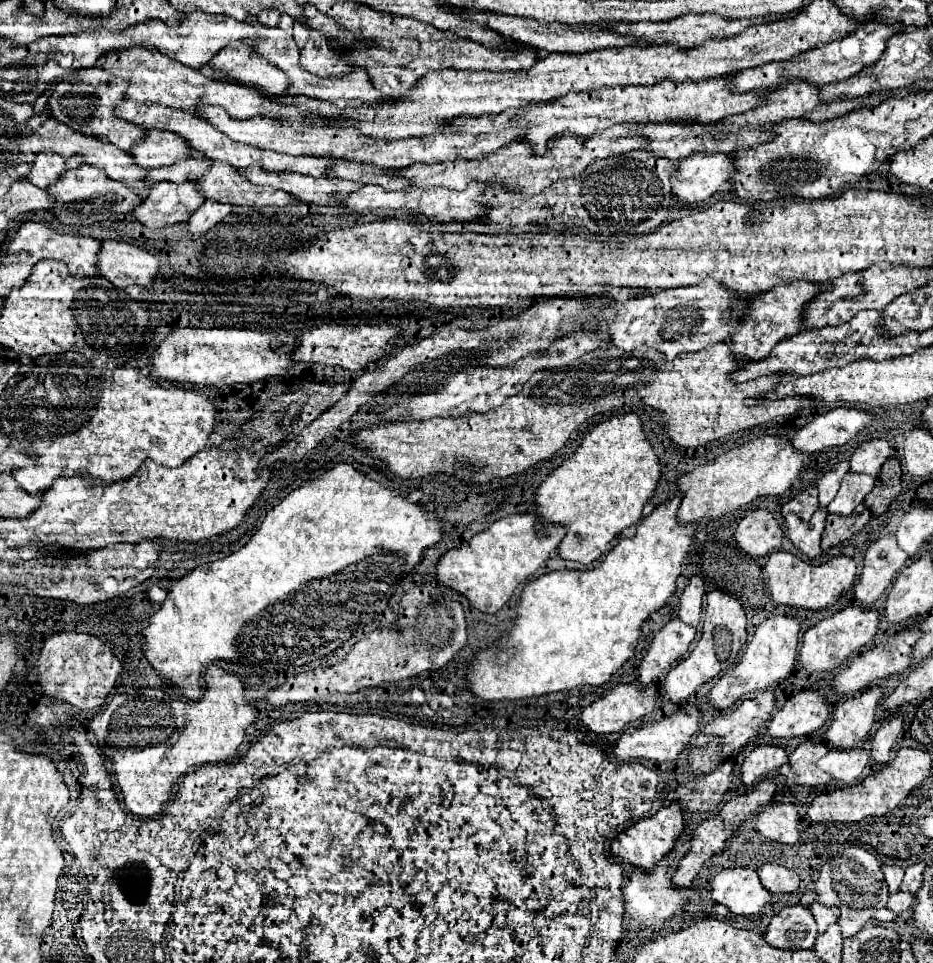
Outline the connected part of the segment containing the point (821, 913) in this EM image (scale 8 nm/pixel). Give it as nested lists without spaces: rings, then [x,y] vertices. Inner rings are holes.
[[[811,903],[809,909],[817,921],[819,933],[823,933],[831,923],[837,923],[837,919],[839,919],[839,909],[835,909],[835,907],[827,907],[823,903]]]

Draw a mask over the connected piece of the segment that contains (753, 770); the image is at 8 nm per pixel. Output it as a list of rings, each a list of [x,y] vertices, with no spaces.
[[[757,745],[751,755],[743,761],[741,779],[745,785],[753,785],[755,781],[763,779],[765,775],[779,769],[783,763],[789,761],[789,755],[779,745]]]

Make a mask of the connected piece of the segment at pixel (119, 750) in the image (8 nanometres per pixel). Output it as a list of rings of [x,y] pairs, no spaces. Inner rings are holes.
[[[213,665],[203,677],[201,689],[203,693],[199,693],[197,699],[181,699],[173,703],[115,695],[105,711],[95,715],[89,723],[89,731],[95,733],[101,755],[111,763],[123,803],[133,815],[153,817],[161,813],[175,783],[189,769],[219,763],[239,753],[245,729],[255,721],[253,707],[243,699],[245,689],[241,679],[223,673]],[[111,737],[135,737],[137,741],[111,741]],[[151,737],[165,737],[165,741],[153,741]]]

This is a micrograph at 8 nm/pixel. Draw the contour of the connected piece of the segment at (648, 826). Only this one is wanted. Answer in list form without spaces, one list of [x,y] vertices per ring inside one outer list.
[[[675,801],[675,803],[671,803],[669,807],[659,809],[653,817],[643,819],[643,821],[637,821],[637,823],[631,825],[629,829],[621,831],[621,833],[613,839],[611,851],[613,851],[615,857],[621,857],[621,859],[625,859],[625,861],[629,861],[629,863],[645,869],[645,871],[651,871],[651,869],[655,867],[655,863],[671,851],[671,847],[675,845],[675,841],[677,841],[677,837],[681,835],[681,831],[683,831],[683,817],[681,817],[679,803]]]

